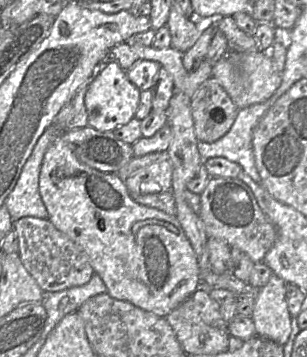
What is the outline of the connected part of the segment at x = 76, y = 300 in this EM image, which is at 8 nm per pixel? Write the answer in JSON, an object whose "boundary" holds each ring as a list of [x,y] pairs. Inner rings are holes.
{"boundary":[[[96,273],[84,285],[71,287],[59,292],[45,294],[43,292],[41,304],[46,310],[47,318],[40,339],[46,339],[65,315],[76,312],[87,299],[106,292],[106,285]]]}

